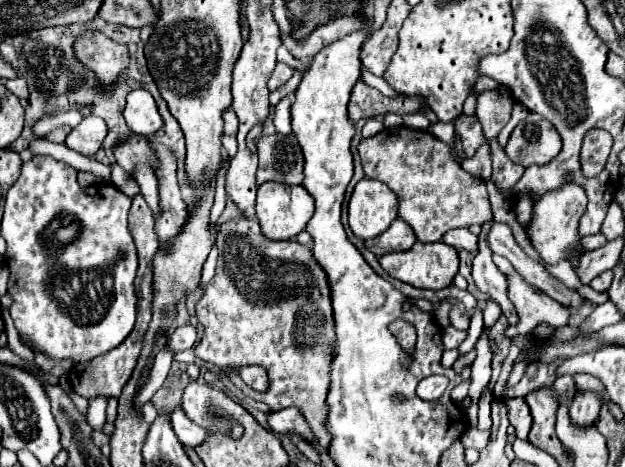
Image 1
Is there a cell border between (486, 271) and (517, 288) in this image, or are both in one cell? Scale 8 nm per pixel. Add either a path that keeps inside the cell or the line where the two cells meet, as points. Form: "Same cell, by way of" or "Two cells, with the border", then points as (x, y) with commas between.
Two cells, with the border (493, 255), (493, 261), (498, 270), (507, 278), (507, 295), (519, 316), (519, 322), (516, 326), (510, 327)

